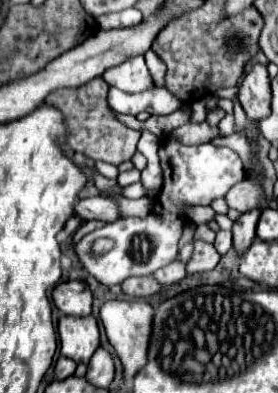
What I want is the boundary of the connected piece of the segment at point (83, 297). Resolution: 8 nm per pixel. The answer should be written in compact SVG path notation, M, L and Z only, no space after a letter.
M69 280L63 284L57 284L51 294L55 306L69 316L87 316L91 314L93 296L87 286L87 282L81 280Z

